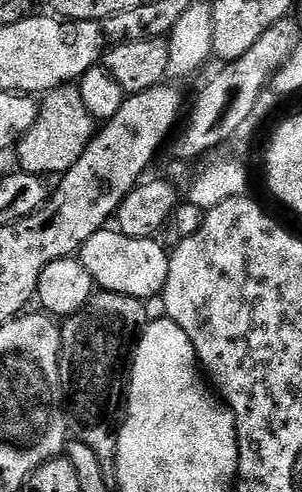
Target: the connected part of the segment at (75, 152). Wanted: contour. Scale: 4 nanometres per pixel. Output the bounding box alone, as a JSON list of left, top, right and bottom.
[18,84,97,178]

